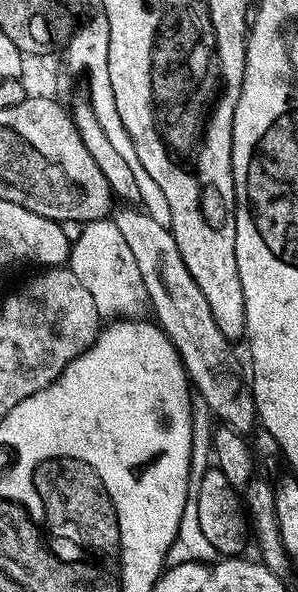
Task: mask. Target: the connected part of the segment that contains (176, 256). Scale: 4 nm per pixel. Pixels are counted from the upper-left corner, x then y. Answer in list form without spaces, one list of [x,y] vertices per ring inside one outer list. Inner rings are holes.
[[[119,207],[114,209],[113,222],[124,235],[133,258],[137,258],[137,270],[141,270],[141,282],[147,291],[150,311],[153,316],[155,312],[154,319],[179,352],[187,379],[191,381],[198,399],[206,402],[212,417],[220,425],[251,434],[257,428],[257,413],[248,373],[244,365],[243,368],[239,365],[231,349],[234,348],[232,341],[227,340],[217,322],[213,322],[209,302],[205,294],[201,294],[201,286],[193,282],[193,274],[189,274],[189,266],[185,266],[181,250],[177,250],[170,227],[158,223],[138,207]]]

